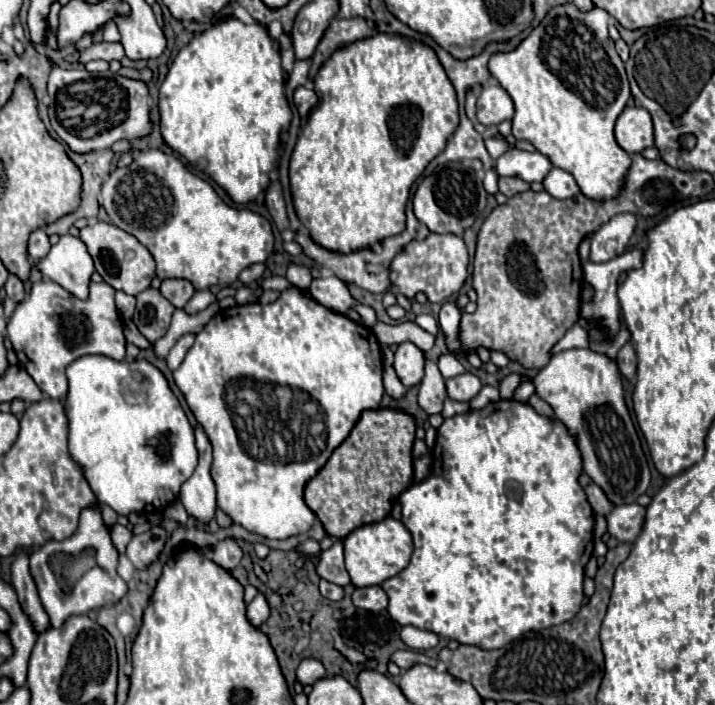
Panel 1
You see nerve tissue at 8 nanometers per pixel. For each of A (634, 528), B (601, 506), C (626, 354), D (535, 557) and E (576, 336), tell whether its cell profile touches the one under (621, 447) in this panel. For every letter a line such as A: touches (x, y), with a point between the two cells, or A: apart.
A: touches (624, 504)
B: touches (604, 493)
C: touches (617, 369)
D: touches (576, 440)
E: touches (571, 349)

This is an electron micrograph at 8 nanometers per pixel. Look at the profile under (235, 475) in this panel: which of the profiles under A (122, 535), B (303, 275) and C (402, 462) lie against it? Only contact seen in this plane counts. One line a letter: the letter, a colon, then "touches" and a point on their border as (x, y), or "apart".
A: apart
B: touches (298, 287)
C: touches (328, 459)

